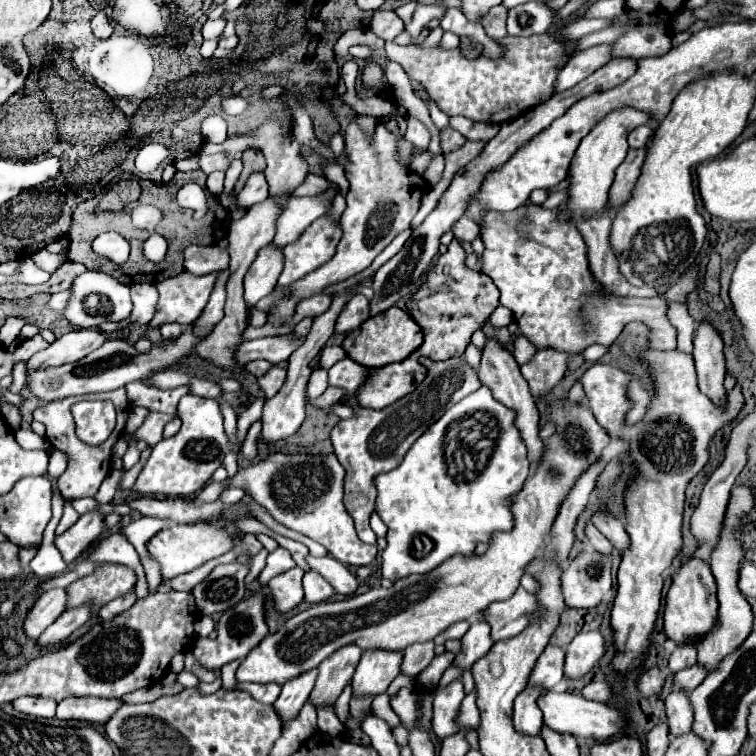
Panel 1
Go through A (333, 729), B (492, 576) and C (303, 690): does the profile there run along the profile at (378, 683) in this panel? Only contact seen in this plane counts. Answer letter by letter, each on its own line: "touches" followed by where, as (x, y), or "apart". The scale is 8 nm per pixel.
A: apart
B: touches (383, 650)
C: apart

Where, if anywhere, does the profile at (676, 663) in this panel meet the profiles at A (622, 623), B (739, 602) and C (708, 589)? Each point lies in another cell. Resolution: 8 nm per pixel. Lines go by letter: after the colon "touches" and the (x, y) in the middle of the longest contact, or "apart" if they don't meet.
A: apart
B: touches (696, 652)
C: touches (686, 642)

